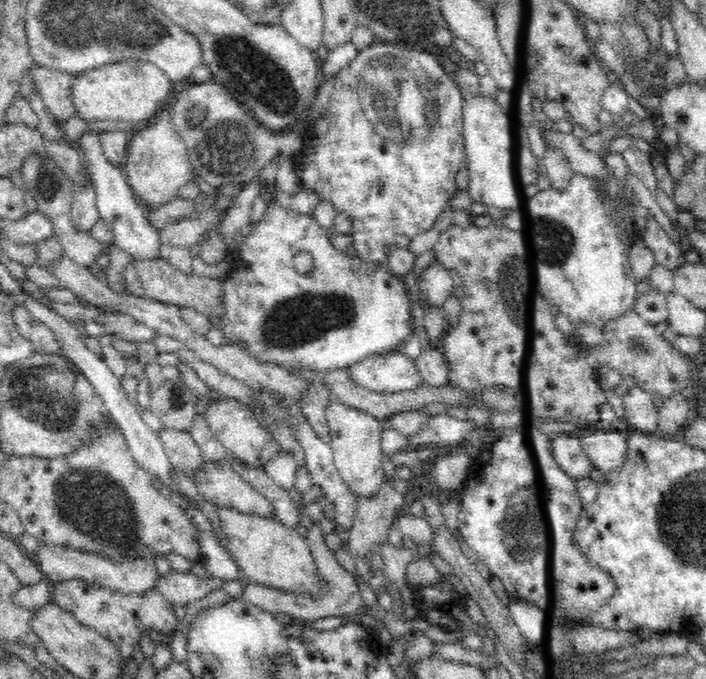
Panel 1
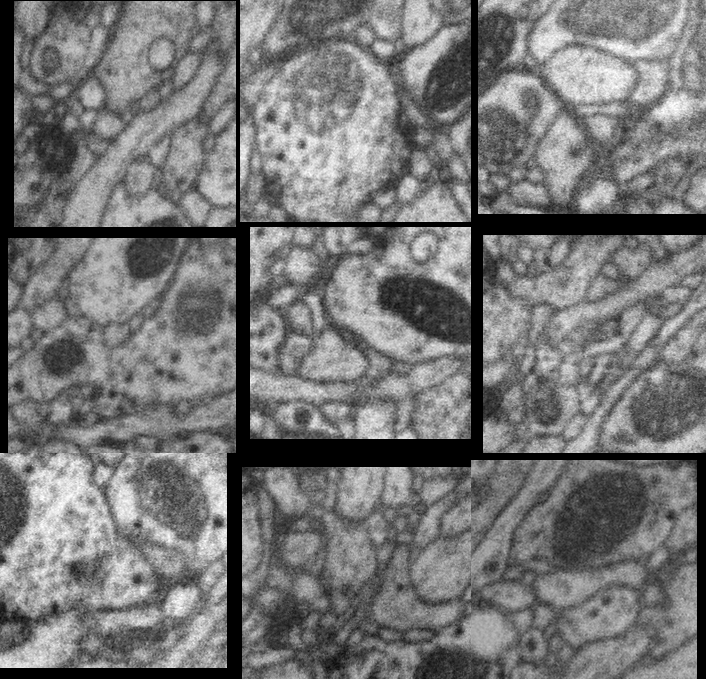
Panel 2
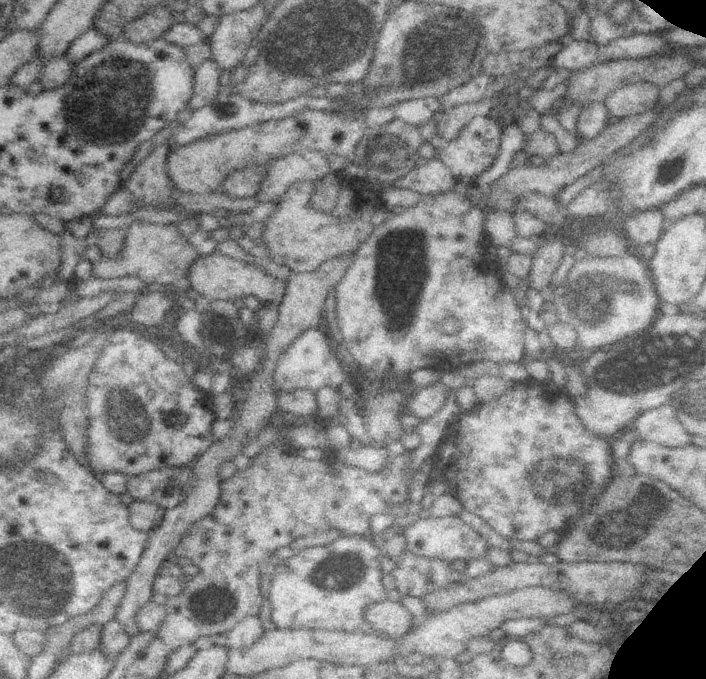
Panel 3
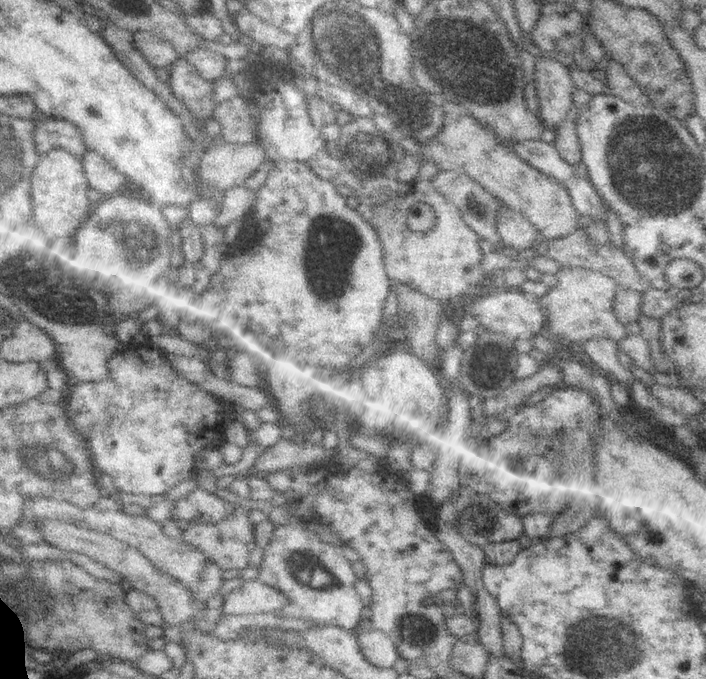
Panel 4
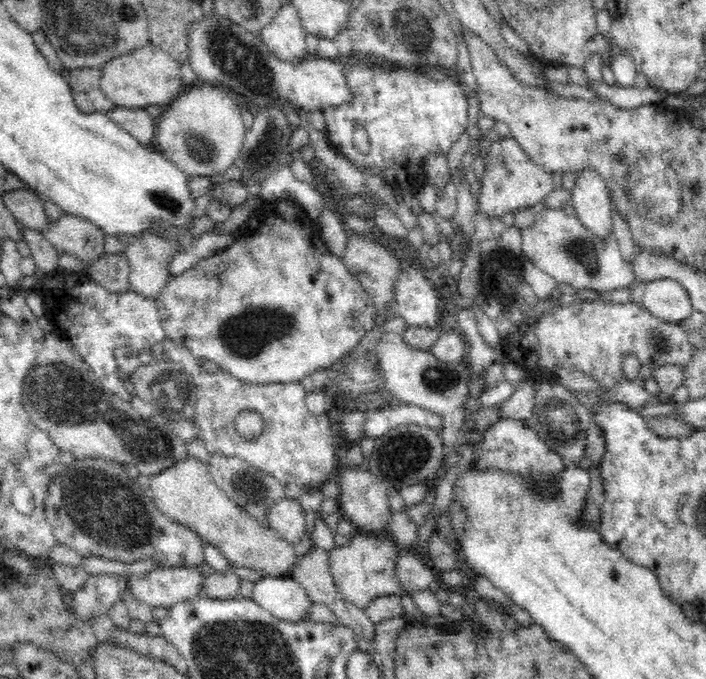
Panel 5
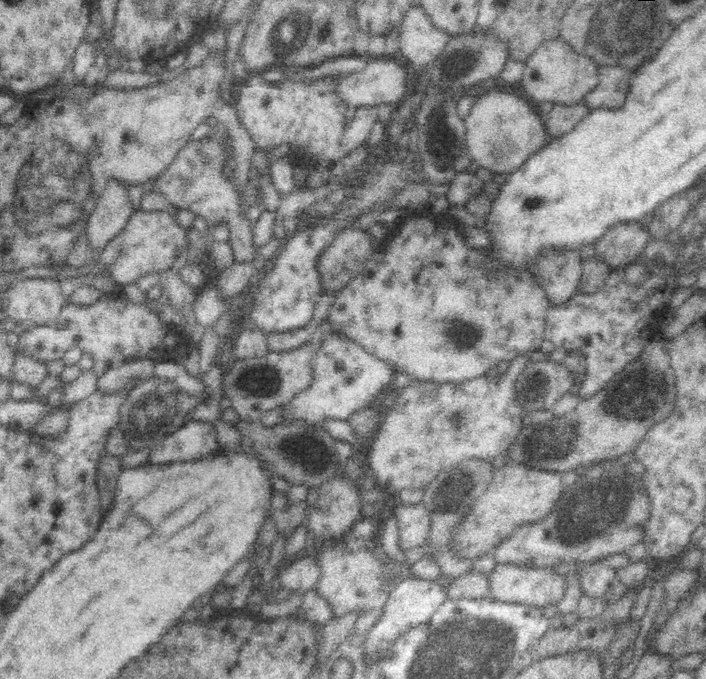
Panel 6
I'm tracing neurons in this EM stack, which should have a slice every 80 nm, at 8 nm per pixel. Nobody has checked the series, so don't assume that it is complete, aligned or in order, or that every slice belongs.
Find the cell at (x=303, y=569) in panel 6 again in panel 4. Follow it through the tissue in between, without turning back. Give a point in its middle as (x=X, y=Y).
(x=603, y=353)

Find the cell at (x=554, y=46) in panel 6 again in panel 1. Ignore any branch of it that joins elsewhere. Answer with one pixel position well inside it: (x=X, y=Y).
(x=130, y=91)

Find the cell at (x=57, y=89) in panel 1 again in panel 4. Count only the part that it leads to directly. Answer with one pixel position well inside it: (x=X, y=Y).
(x=49, y=135)

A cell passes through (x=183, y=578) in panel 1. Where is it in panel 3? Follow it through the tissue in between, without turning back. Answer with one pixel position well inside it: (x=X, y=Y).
(x=206, y=85)

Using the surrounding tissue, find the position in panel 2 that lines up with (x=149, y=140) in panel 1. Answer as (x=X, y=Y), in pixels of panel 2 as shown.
(x=570, y=127)

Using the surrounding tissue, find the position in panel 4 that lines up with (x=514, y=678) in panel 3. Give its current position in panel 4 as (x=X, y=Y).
(x=106, y=627)

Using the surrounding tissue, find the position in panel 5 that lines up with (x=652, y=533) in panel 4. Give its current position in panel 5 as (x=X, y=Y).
(x=617, y=593)

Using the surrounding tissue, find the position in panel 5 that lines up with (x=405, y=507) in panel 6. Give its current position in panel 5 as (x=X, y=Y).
(x=300, y=507)

